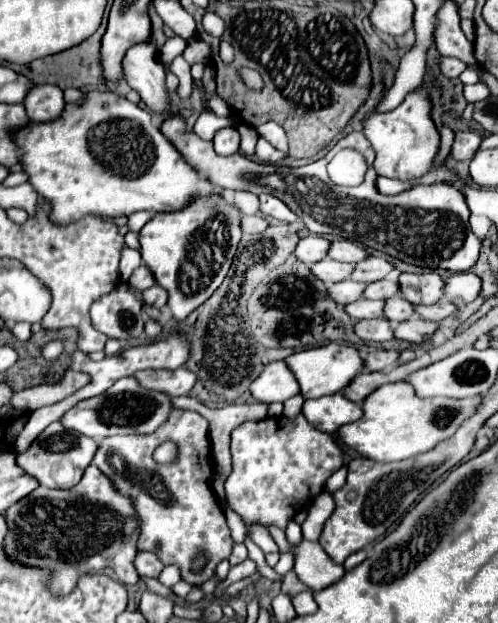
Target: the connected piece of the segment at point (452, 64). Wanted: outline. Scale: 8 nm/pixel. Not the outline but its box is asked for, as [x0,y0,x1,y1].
[441,57,467,79]

